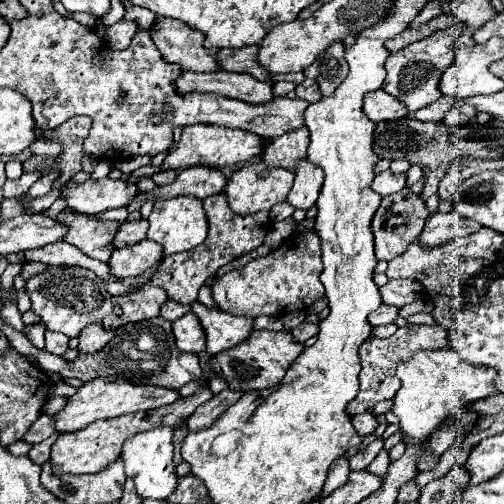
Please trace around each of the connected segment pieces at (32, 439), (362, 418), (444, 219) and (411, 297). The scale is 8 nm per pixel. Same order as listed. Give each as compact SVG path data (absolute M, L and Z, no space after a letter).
M43 414L41 418L37 418L37 424L33 424L25 436L21 438L27 444L39 444L41 440L49 438L53 434L53 424L49 424L49 414Z
M365 412L365 414L357 414L357 416L353 416L351 420L353 420L355 430L357 430L361 436L371 434L371 432L375 432L375 428L377 428L377 420L375 420L373 414L369 414L369 412Z
M447 212L447 214L433 214L427 220L425 230L421 232L419 240L421 244L429 244L431 248L437 244L445 244L445 240L455 238L455 236L469 236L473 232L477 232L481 228L481 224L477 224L475 220L457 216L457 212Z
M389 280L379 288L381 302L389 306L405 306L421 298L421 284L417 280Z

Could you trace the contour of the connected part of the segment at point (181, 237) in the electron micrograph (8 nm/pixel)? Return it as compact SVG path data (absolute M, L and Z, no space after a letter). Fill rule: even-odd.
M177 196L173 200L153 200L153 212L147 218L149 232L147 238L163 246L163 254L177 254L191 248L197 248L207 238L207 216L203 202L195 196Z

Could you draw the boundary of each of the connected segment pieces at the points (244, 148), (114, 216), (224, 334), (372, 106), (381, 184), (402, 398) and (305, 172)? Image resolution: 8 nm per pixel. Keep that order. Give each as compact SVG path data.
M191 124L185 126L181 132L181 140L177 148L165 158L163 170L167 168L187 168L195 164L205 164L205 166L231 166L237 162L247 162L261 154L263 150L263 138L253 134L253 132L243 132L235 128L225 128L225 126L213 126L213 124Z
M117 208L117 210L103 212L103 214L99 214L97 218L101 218L101 220L117 220L117 222L125 222L127 216L129 216L129 210L127 210L127 208Z
M193 302L191 310L199 316L207 332L207 354L211 356L235 348L255 330L253 318L235 318L223 310L209 310L199 302Z
M385 90L369 92L369 96L365 96L363 100L363 112L375 124L389 122L389 120L401 120L409 116L407 108L399 100L393 100Z
M385 170L385 172L375 176L375 180L371 184L371 190L381 194L381 196L389 196L389 194L395 194L395 192L403 190L405 182L407 182L407 174L393 174L391 170Z
M451 348L421 350L413 354L411 360L401 362L397 366L397 376L401 380L401 390L393 398L393 412L399 416L401 432L417 440L429 436L435 426L449 414L457 412L457 408L495 394L495 370L487 366L473 366L461 360Z
M301 160L295 172L295 184L291 188L291 192L287 194L287 202L293 208L301 208L301 210L309 210L315 206L317 196L319 196L319 188L321 188L321 170L317 166L313 166L309 160Z

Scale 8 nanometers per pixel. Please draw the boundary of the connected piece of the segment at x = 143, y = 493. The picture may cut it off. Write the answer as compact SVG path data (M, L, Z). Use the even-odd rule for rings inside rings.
M157 426L145 432L139 432L125 440L121 450L121 460L125 466L125 476L133 478L135 490L141 498L153 498L153 500L165 500L173 494L177 488L177 474L173 464L173 428L169 426Z

